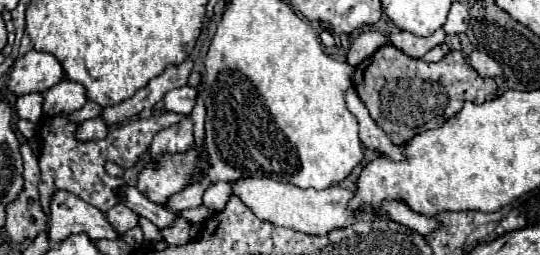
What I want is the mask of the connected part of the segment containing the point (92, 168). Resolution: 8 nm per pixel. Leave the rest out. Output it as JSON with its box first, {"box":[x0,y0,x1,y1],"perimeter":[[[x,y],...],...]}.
{"box":[39,112,185,214],"perimeter":[[[165,112],[161,116],[151,116],[147,120],[129,120],[119,124],[119,128],[109,130],[105,140],[95,140],[95,142],[77,142],[75,140],[75,124],[67,120],[67,116],[57,116],[53,120],[47,120],[43,128],[39,130],[39,142],[41,142],[41,152],[39,152],[39,168],[41,168],[41,180],[39,180],[39,194],[41,194],[41,206],[49,214],[49,200],[55,190],[67,190],[85,202],[93,204],[101,212],[107,212],[115,204],[123,202],[117,196],[117,190],[125,184],[121,178],[113,178],[105,172],[105,162],[115,162],[123,168],[131,168],[137,164],[137,160],[149,150],[149,144],[153,136],[177,124],[185,116],[179,116],[175,112]]]}

